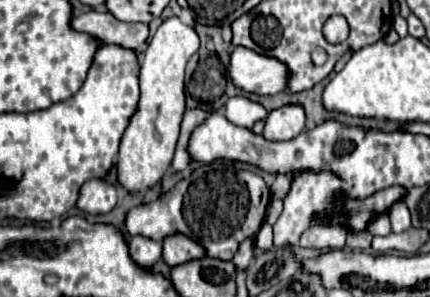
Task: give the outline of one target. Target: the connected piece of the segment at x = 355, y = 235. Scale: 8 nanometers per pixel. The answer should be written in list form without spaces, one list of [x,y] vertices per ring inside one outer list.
[[[349,229],[347,231],[347,247],[351,247],[351,249],[367,249],[367,247],[371,247],[371,233],[367,229],[361,229],[361,231]]]

